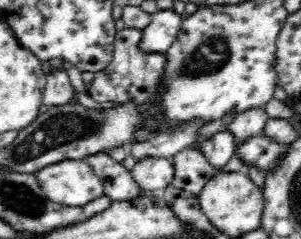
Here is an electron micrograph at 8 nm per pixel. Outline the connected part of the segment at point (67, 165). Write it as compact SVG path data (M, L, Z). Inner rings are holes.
M62 160L35 173L47 198L68 206L81 206L105 194L104 185L86 160Z

